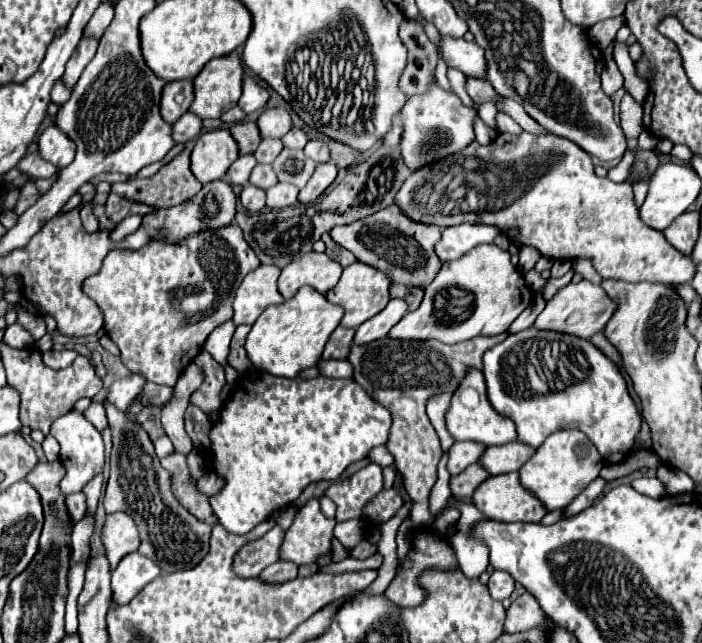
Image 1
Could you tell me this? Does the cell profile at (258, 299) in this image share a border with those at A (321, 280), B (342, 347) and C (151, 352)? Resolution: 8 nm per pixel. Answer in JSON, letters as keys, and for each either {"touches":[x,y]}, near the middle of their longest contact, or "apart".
{"A":{"touches":[277,286]},"B":"apart","C":{"touches":[238,288]}}

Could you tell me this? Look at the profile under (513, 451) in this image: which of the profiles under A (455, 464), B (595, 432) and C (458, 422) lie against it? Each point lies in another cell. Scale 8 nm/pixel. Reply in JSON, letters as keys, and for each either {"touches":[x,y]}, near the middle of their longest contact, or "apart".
{"A":{"touches":[482,454]},"B":{"touches":[527,444]},"C":{"touches":[501,443]}}

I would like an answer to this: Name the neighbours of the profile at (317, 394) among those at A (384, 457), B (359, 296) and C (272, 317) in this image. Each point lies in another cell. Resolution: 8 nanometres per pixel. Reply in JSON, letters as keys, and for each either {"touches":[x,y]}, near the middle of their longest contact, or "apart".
{"A":{"touches":[374,448]},"B":"apart","C":{"touches":[275,375]}}

